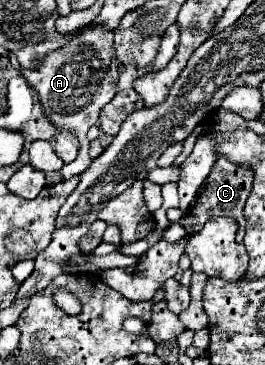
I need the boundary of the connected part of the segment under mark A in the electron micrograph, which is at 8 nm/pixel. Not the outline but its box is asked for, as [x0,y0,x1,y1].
[22,25,116,179]

